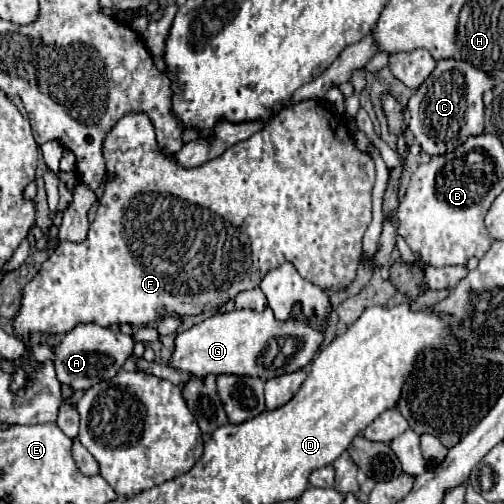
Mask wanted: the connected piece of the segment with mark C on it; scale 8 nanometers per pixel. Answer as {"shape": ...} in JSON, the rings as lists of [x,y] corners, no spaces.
{"shape":[[[438,60],[436,70],[408,100],[408,128],[428,156],[446,154],[464,142],[468,136],[484,132],[482,96],[494,88],[494,78],[466,60]]]}

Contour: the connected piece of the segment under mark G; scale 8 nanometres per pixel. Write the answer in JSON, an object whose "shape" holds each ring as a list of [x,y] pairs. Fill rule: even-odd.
{"shape":[[[296,306],[292,322],[280,322],[274,318],[272,310],[264,312],[254,310],[234,310],[216,314],[186,332],[180,332],[174,340],[174,350],[170,366],[182,372],[188,372],[196,378],[206,378],[210,374],[236,374],[236,376],[256,376],[262,380],[288,374],[292,370],[304,368],[314,352],[322,344],[324,330],[312,330]]]}

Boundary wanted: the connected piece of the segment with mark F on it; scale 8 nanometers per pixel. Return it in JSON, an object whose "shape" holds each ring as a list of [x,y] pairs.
{"shape":[[[304,100],[298,104],[292,104],[288,108],[282,108],[280,114],[260,132],[252,134],[252,138],[236,142],[230,146],[222,156],[206,162],[204,166],[198,166],[196,170],[184,170],[176,166],[174,158],[164,156],[158,150],[158,142],[154,138],[154,126],[146,114],[126,114],[116,122],[116,126],[108,132],[104,140],[104,158],[108,168],[108,182],[104,188],[104,194],[100,198],[100,208],[96,214],[96,220],[90,224],[88,238],[80,244],[74,242],[60,242],[52,256],[42,264],[40,272],[34,276],[32,282],[26,284],[22,294],[20,312],[14,318],[14,328],[20,332],[20,336],[26,336],[28,332],[44,332],[44,334],[64,334],[76,326],[76,322],[96,322],[104,328],[112,324],[130,324],[130,326],[146,326],[152,322],[162,320],[166,314],[176,316],[196,316],[204,310],[214,310],[224,306],[228,300],[234,300],[236,294],[244,290],[252,290],[260,286],[264,274],[278,268],[286,260],[300,270],[300,276],[314,286],[320,286],[322,290],[340,292],[346,290],[354,278],[362,256],[362,236],[372,222],[372,188],[376,180],[374,162],[368,154],[360,152],[352,140],[352,130],[348,126],[348,120],[334,112],[330,106],[326,106],[320,100]]]}

